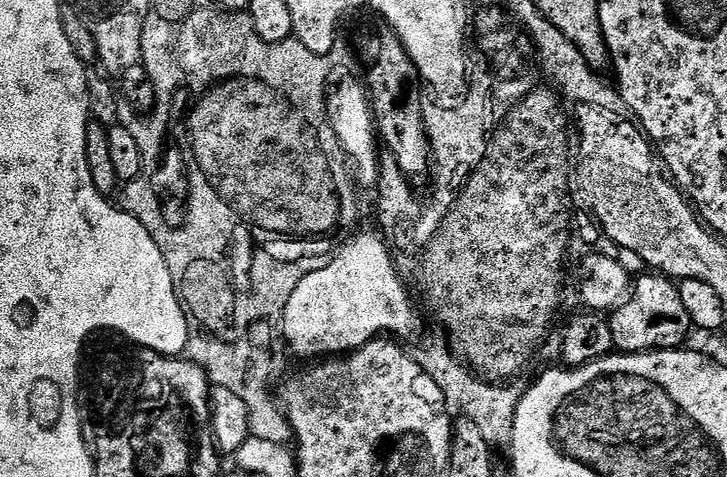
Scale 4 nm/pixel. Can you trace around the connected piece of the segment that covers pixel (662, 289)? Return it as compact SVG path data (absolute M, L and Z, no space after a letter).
M644 274L635 281L632 296L620 309L611 313L613 342L621 353L655 352L657 350L680 350L685 347L684 339L688 331L693 331L694 325L690 314L686 314L686 306L682 303L682 294L677 281L663 274Z

